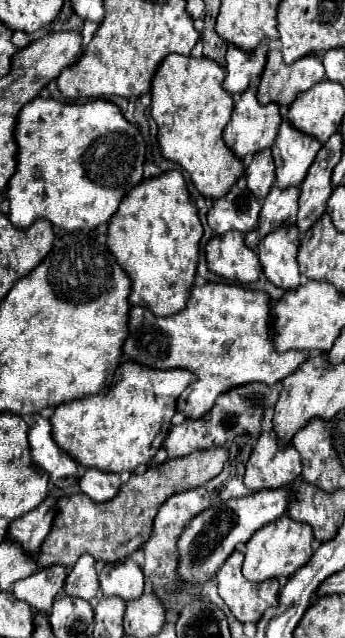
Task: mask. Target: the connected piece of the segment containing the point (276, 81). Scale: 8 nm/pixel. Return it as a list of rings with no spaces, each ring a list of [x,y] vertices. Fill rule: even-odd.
[[[272,43],[268,51],[268,63],[258,85],[258,103],[290,105],[300,93],[320,83],[325,77],[320,57],[303,57],[298,65],[286,65],[280,53],[280,45]]]

